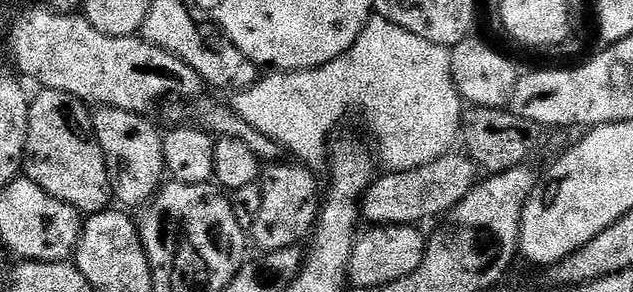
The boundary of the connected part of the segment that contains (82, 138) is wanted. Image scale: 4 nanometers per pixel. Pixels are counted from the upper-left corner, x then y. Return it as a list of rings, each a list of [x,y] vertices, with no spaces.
[[[40,88],[39,94],[34,94],[32,102],[32,124],[28,136],[29,162],[31,161],[30,180],[35,181],[49,195],[58,201],[64,201],[79,210],[80,214],[102,214],[110,201],[113,201],[113,178],[107,167],[107,157],[99,146],[93,128],[93,117],[88,106],[82,101],[76,101],[68,93],[58,93],[52,89]]]

